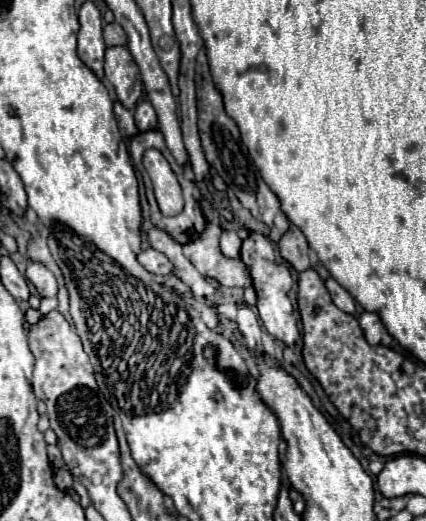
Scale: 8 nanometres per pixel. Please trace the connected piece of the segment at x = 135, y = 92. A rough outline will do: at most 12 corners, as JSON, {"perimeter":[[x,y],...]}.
{"perimeter":[[110,46],[104,74],[124,108],[134,108],[142,78],[126,46]]}

